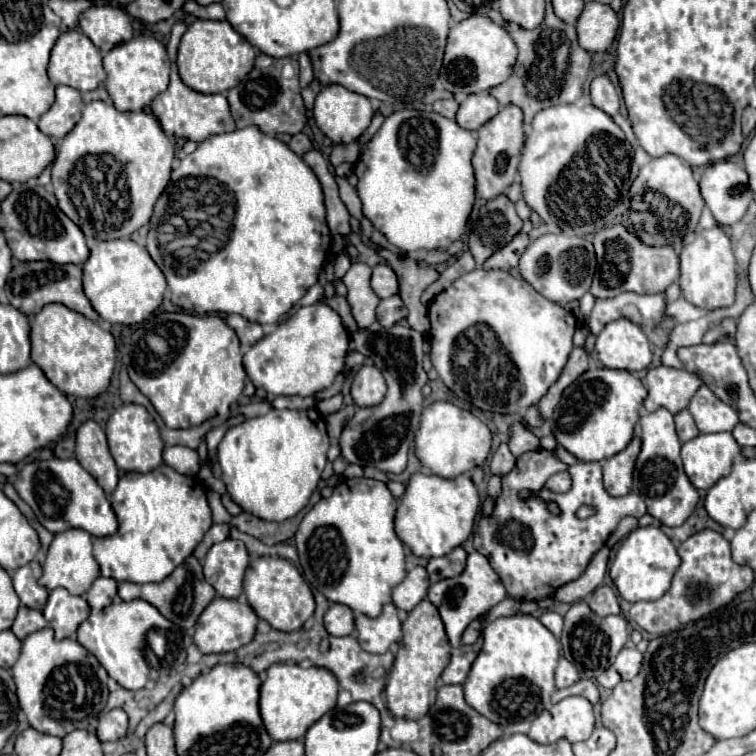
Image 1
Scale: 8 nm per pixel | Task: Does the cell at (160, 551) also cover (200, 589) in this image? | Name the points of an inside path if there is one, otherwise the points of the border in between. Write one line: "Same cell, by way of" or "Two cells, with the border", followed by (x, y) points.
Two cells, with the border (118, 582), (131, 582), (138, 584), (161, 582), (165, 577), (168, 577), (179, 565), (182, 565), (187, 560), (187, 557), (190, 557), (193, 554)

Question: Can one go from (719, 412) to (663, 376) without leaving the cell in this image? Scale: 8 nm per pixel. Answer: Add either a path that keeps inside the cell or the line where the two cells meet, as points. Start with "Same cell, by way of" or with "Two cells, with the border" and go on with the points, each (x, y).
Two cells, with the border (688, 409), (691, 399), (695, 396), (697, 389), (699, 389), (699, 387), (701, 387), (702, 384)

